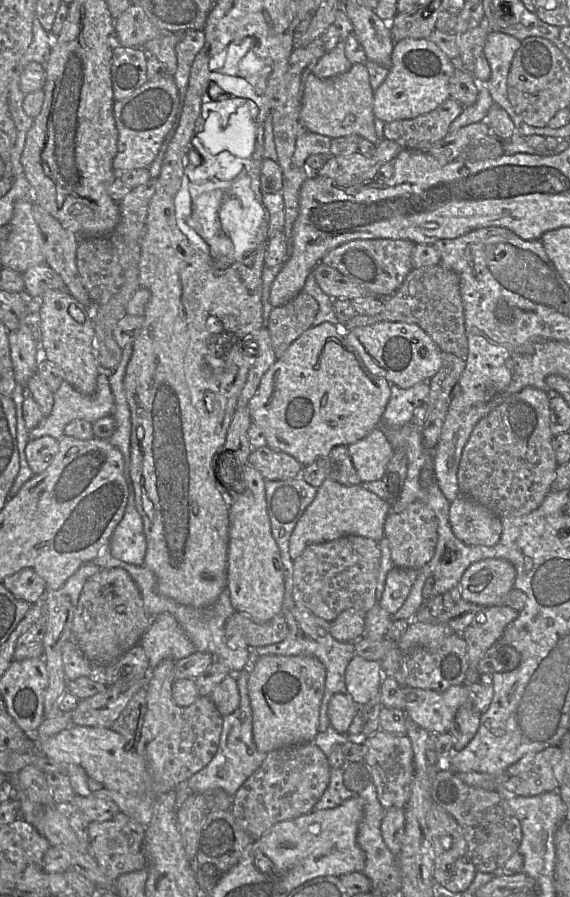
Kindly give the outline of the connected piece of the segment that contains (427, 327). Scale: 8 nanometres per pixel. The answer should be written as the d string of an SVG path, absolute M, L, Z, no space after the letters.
M441 265L412 269L401 287L393 295L383 299L384 309L379 314L373 316L357 314L344 324L347 330L384 321L416 324L432 338L441 351L465 360L468 355L468 340L457 273Z

